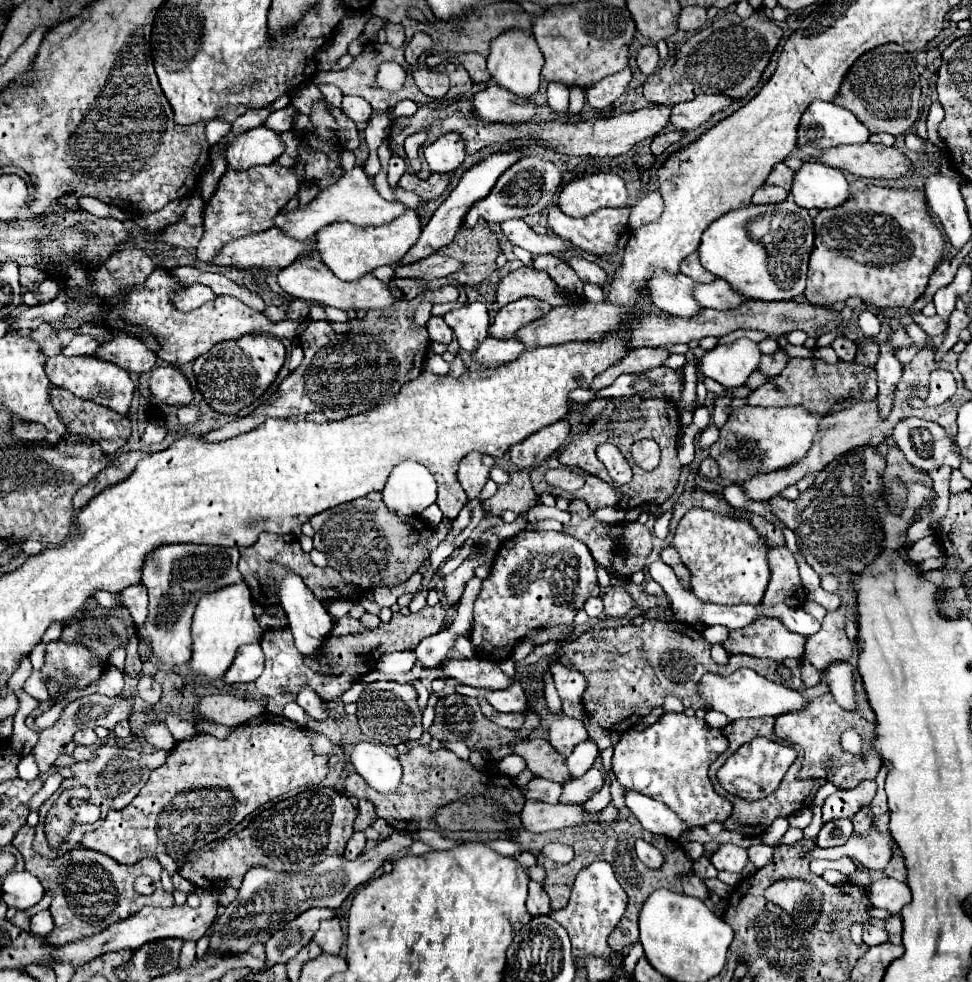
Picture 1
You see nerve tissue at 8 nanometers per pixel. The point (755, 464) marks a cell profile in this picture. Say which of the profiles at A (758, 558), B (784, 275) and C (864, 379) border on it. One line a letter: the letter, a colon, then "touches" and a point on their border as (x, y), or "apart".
A: apart
B: apart
C: touches (786, 406)

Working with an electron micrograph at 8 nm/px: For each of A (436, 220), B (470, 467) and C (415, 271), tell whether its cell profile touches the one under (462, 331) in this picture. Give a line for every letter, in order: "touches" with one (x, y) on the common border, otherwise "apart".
A: apart
B: apart
C: apart

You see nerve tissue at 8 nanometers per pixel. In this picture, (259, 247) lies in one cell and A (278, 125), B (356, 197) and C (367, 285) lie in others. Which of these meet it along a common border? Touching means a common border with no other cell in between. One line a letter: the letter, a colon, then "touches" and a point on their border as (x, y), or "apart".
A: apart
B: touches (289, 235)
C: touches (293, 261)

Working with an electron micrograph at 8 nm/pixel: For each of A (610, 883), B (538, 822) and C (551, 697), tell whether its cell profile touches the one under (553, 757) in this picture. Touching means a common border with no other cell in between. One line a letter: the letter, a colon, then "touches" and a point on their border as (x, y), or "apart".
A: apart
B: apart
C: apart

